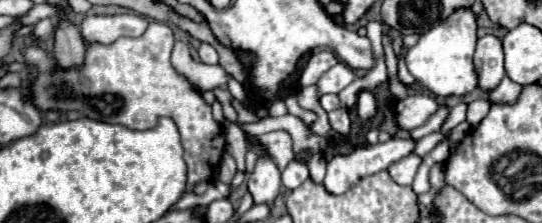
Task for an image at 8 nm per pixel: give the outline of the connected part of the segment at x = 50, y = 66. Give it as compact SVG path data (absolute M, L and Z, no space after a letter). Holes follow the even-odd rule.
M151 22L147 32L139 38L121 38L107 46L87 44L83 66L65 70L59 68L51 52L33 44L23 50L25 64L37 70L35 80L29 78L29 74L23 76L21 88L29 90L25 100L29 100L41 114L47 110L77 110L87 118L111 124L117 122L133 130L153 128L161 116L169 116L181 134L187 162L187 192L191 192L193 184L213 178L215 166L225 152L225 134L213 120L211 106L207 106L201 94L171 66L173 42L173 32L167 24ZM93 98L99 98L101 102L91 102Z

